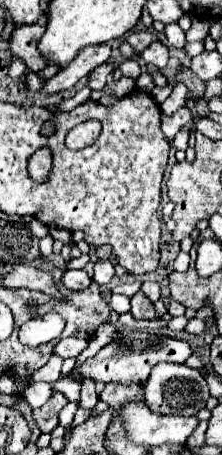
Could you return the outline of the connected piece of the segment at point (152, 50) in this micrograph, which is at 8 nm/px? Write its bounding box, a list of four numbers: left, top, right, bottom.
[141,41,169,69]

